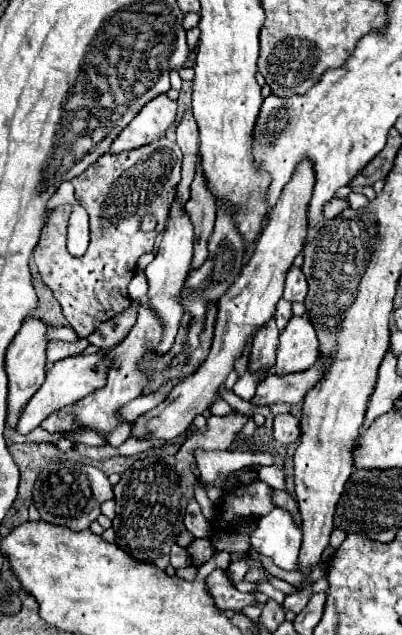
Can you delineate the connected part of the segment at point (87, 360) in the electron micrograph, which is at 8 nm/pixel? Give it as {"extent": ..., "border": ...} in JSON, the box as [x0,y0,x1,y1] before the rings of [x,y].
{"extent":[16,351,112,435],"border":[[[96,351],[92,355],[76,355],[76,357],[68,357],[56,365],[52,365],[48,369],[48,375],[46,375],[46,381],[42,383],[42,387],[38,389],[38,393],[28,401],[28,405],[24,407],[22,411],[22,417],[20,417],[20,423],[16,427],[18,433],[26,435],[30,433],[34,427],[38,427],[50,413],[66,407],[66,405],[72,405],[76,401],[80,401],[82,397],[90,395],[92,391],[100,389],[106,385],[106,377],[108,377],[108,371],[112,369],[110,367],[112,361],[108,361],[108,351]]]}

